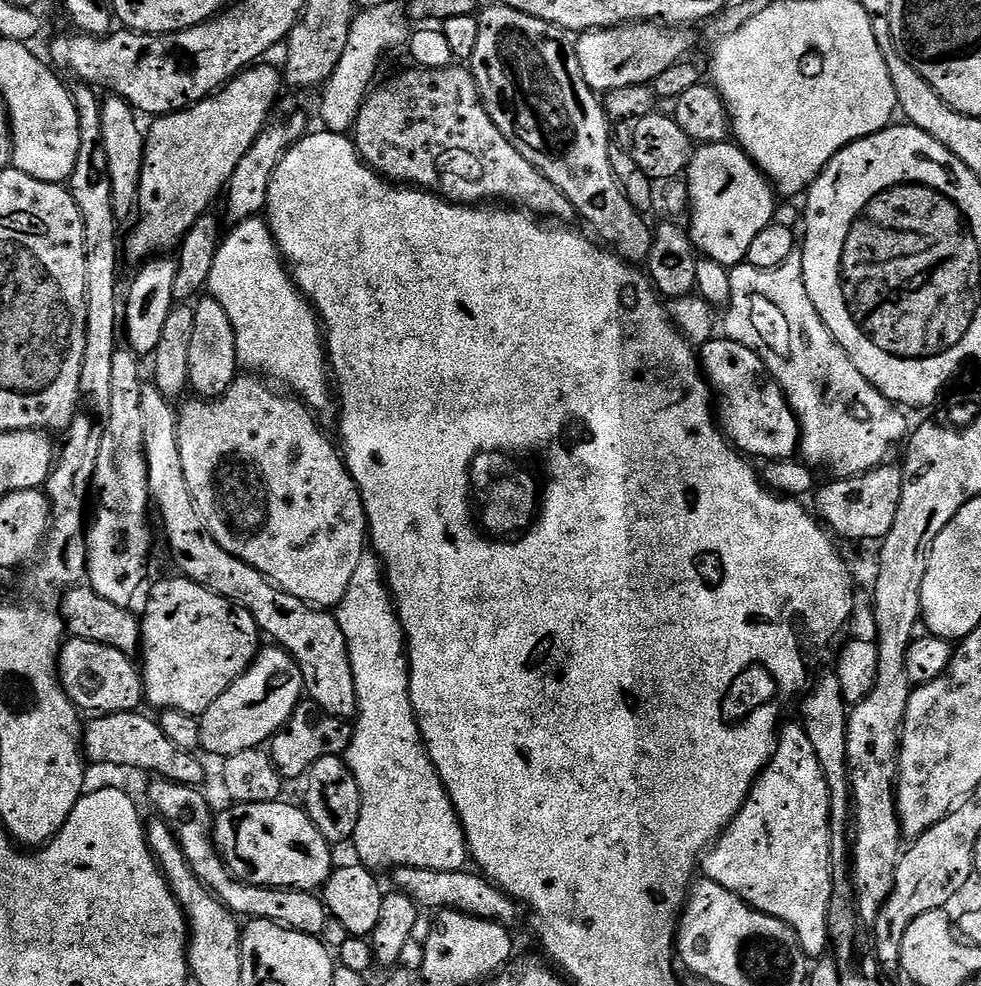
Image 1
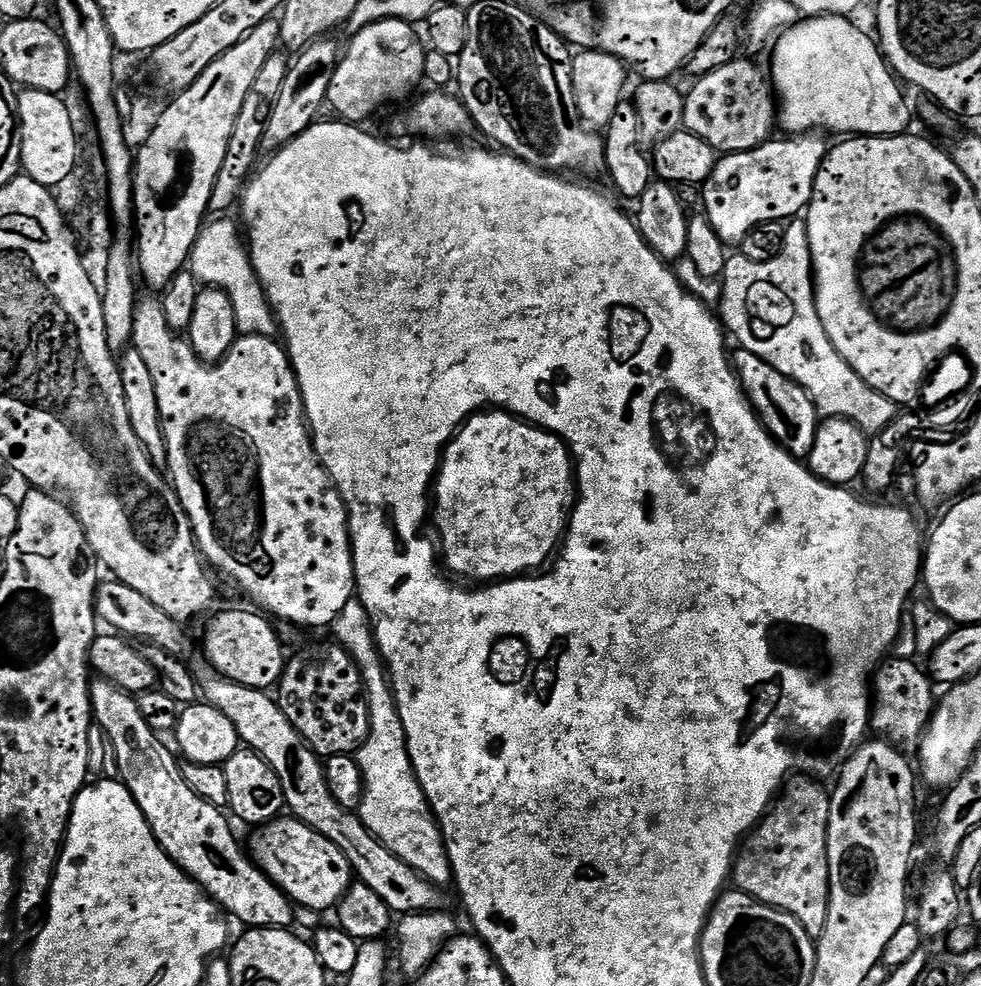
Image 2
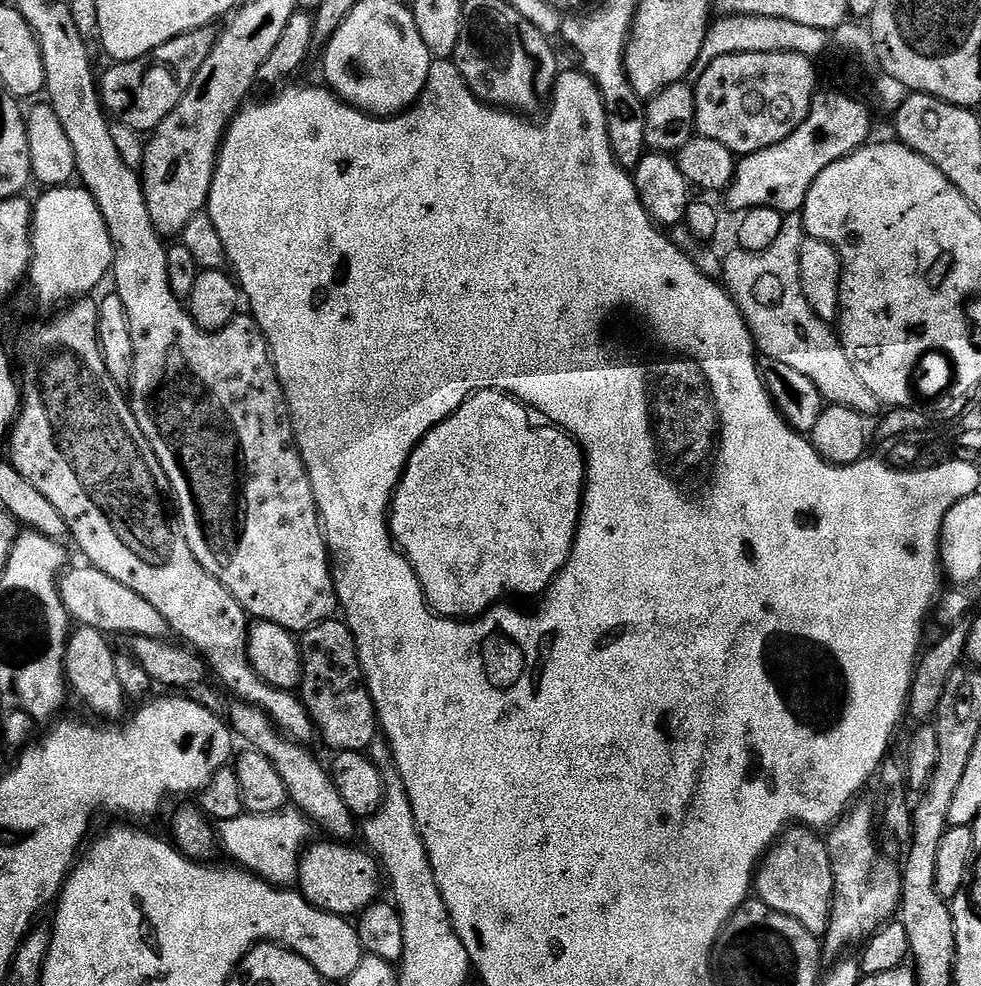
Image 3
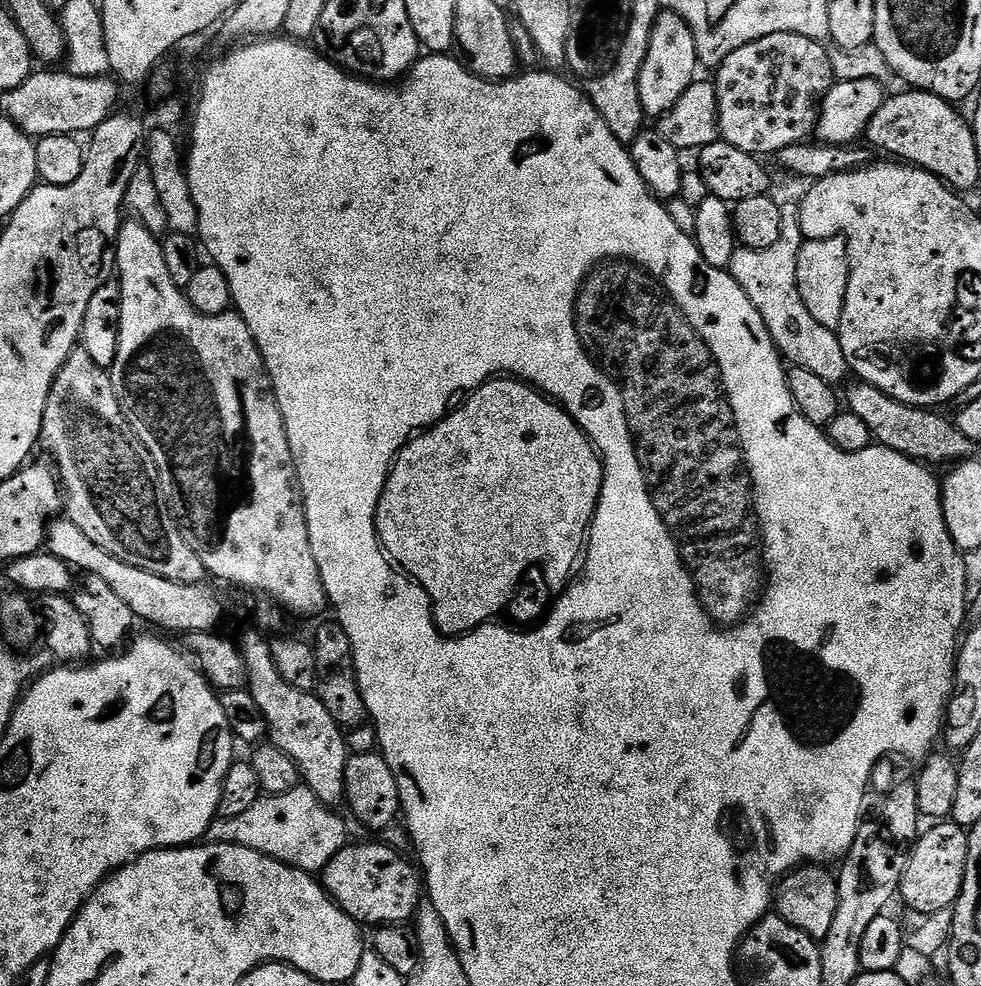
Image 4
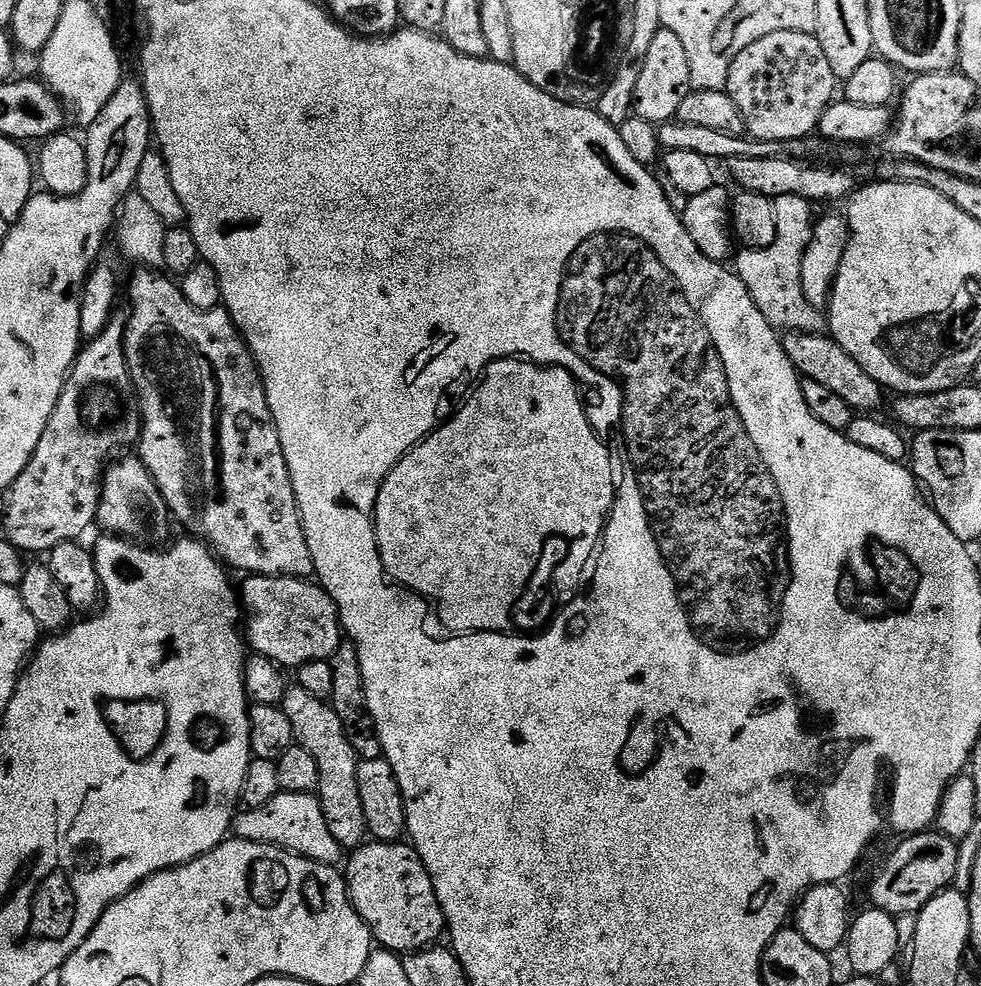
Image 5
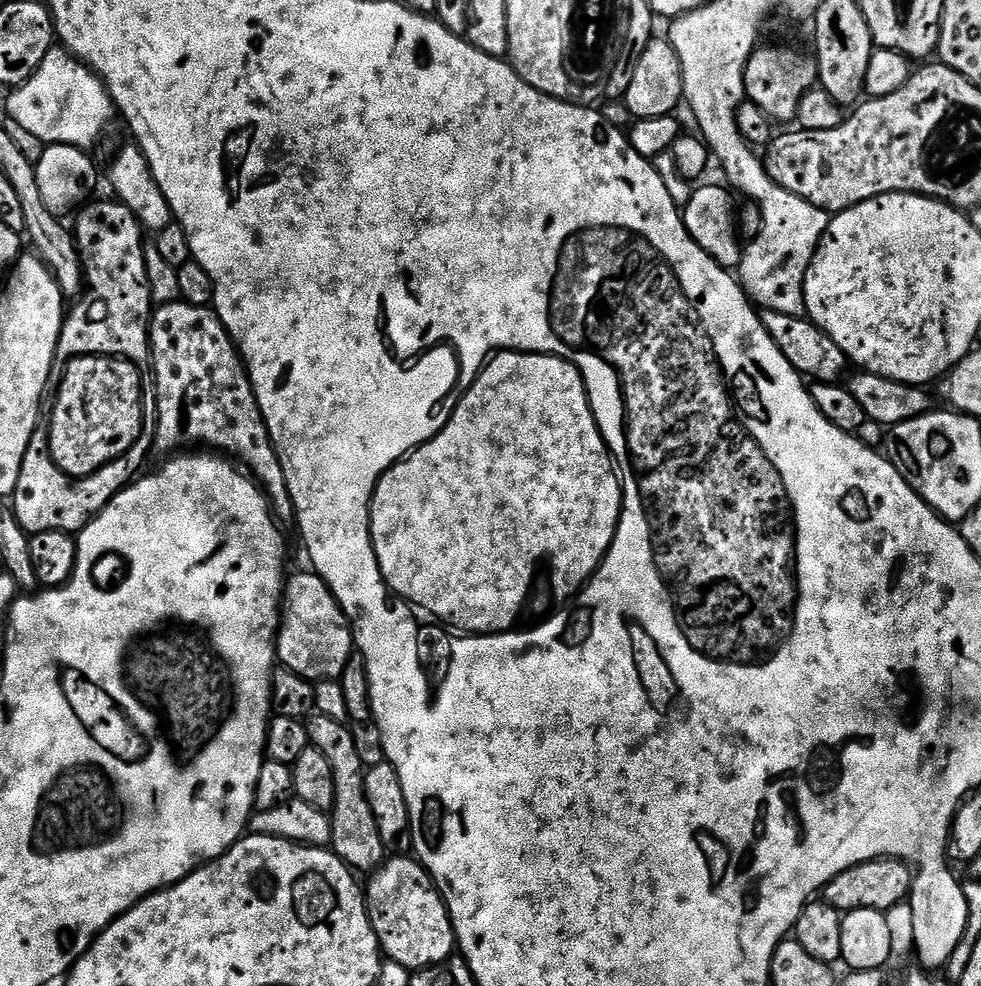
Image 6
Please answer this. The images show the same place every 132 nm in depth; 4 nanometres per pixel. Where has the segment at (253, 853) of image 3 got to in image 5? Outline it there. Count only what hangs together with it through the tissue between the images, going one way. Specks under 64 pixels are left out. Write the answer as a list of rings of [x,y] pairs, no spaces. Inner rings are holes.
[[[283,792],[271,799],[266,806],[239,811],[232,822],[233,835],[240,840],[274,845],[307,860],[337,865],[343,859],[344,850],[327,829],[325,815],[319,797],[314,794],[290,794]]]

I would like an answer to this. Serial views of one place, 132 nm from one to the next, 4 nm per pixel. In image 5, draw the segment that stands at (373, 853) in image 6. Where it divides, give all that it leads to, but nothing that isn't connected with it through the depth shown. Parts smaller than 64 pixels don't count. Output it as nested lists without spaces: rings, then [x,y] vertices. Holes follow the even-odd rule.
[[[288,686],[284,690],[283,710],[286,718],[290,718],[290,726],[294,726],[294,738],[318,762],[320,775],[320,800],[322,814],[325,815],[327,829],[334,834],[334,839],[344,850],[355,850],[365,843],[368,836],[366,814],[362,814],[362,798],[358,798],[358,778],[356,765],[358,757],[354,746],[350,746],[350,738],[346,738],[346,730],[334,714],[331,703],[314,698],[314,694],[306,694],[299,686]]]

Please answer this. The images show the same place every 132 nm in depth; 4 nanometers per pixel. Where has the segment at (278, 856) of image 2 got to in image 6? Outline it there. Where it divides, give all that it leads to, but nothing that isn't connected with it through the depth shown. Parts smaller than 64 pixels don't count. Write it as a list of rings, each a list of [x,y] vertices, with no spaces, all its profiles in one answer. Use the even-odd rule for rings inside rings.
[[[396,854],[385,859],[384,863],[367,877],[366,903],[368,917],[374,926],[374,934],[380,943],[380,951],[389,960],[400,963],[409,970],[429,968],[453,959],[457,951],[456,935],[450,914],[446,910],[444,900],[436,891],[436,884],[428,876],[428,872],[419,860],[408,854]]]

